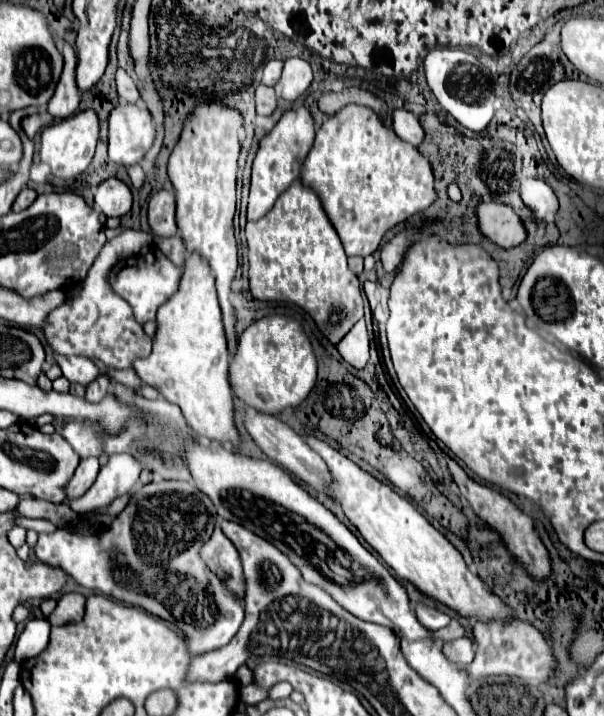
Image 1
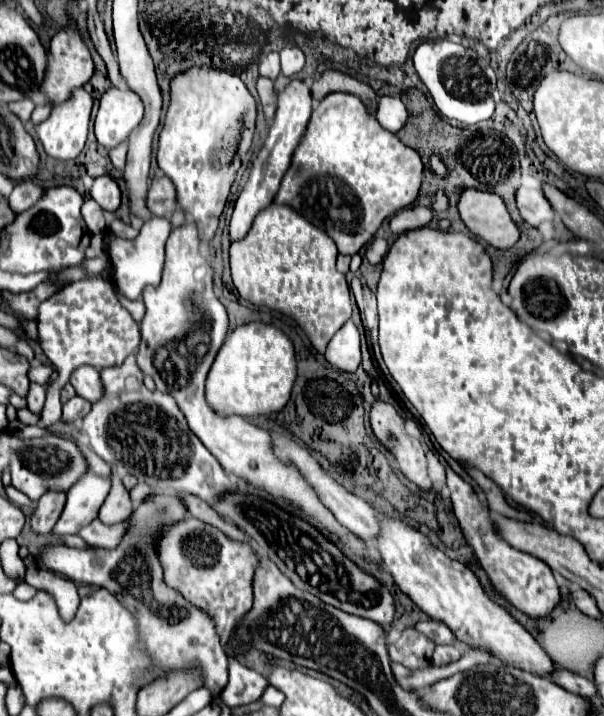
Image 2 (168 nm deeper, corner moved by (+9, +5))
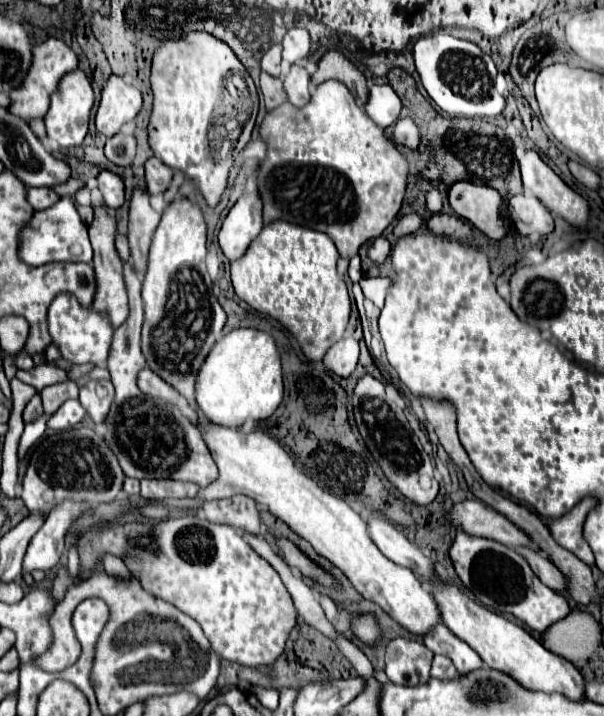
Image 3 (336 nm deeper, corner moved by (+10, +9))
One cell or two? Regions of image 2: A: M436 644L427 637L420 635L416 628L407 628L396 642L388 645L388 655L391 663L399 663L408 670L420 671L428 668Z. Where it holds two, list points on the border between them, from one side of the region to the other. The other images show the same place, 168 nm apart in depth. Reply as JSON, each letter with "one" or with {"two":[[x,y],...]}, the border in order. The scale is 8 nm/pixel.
{"A":"one"}

